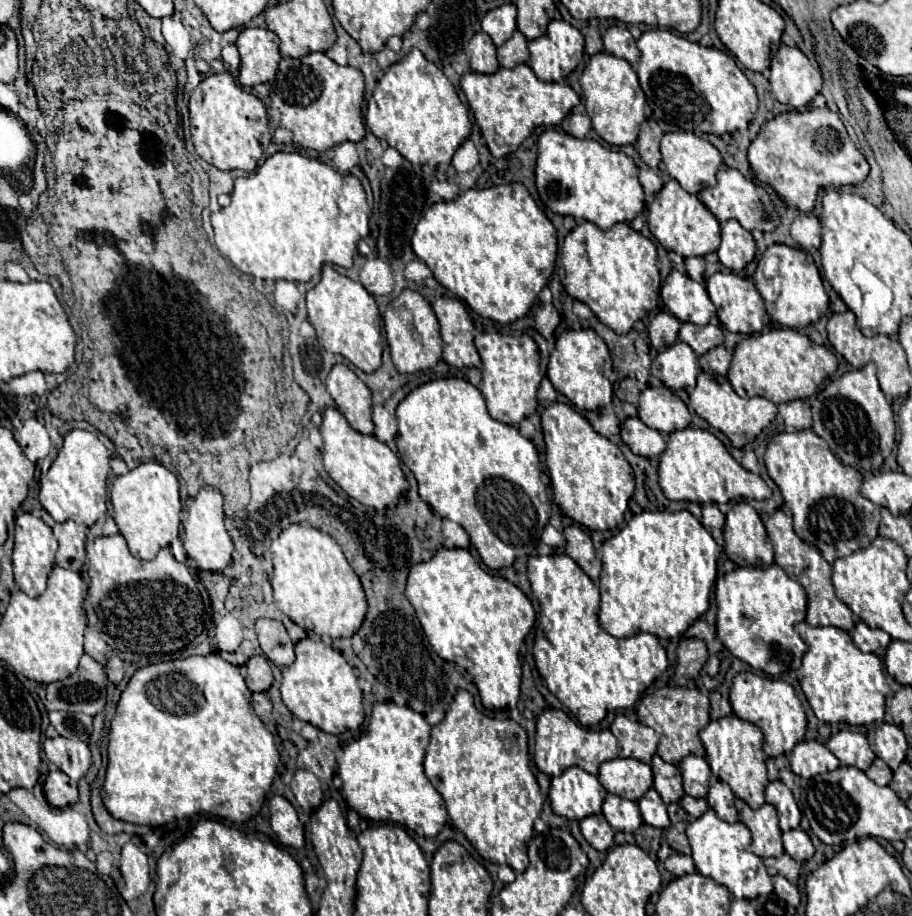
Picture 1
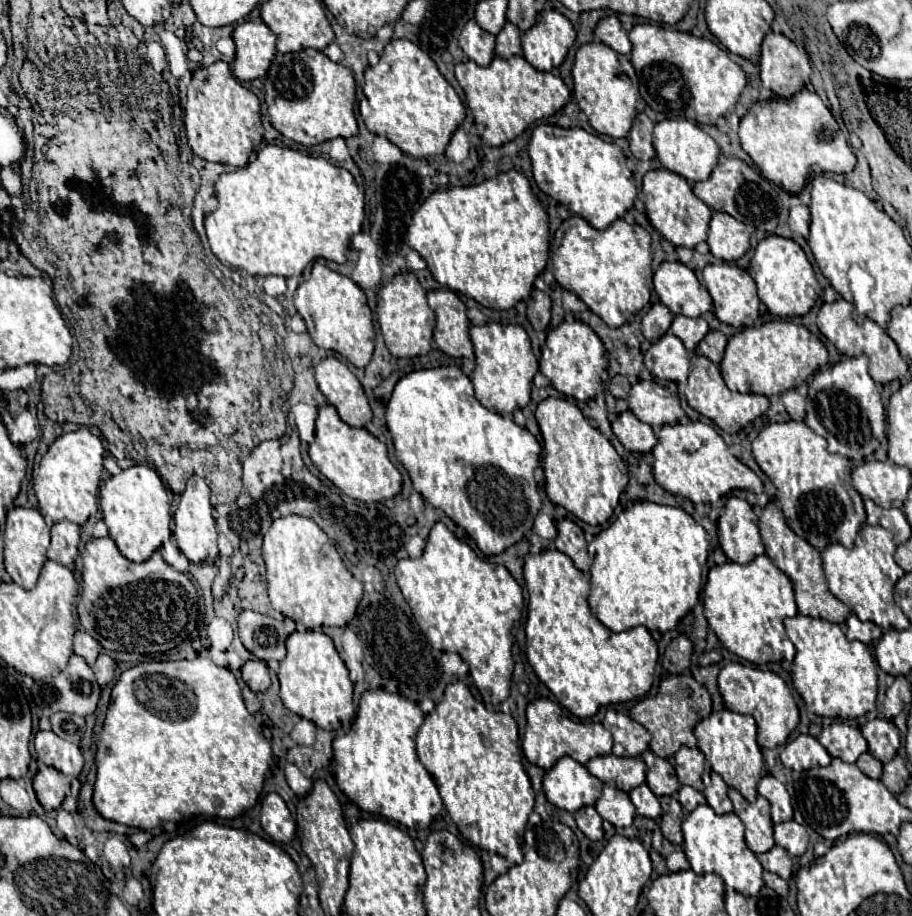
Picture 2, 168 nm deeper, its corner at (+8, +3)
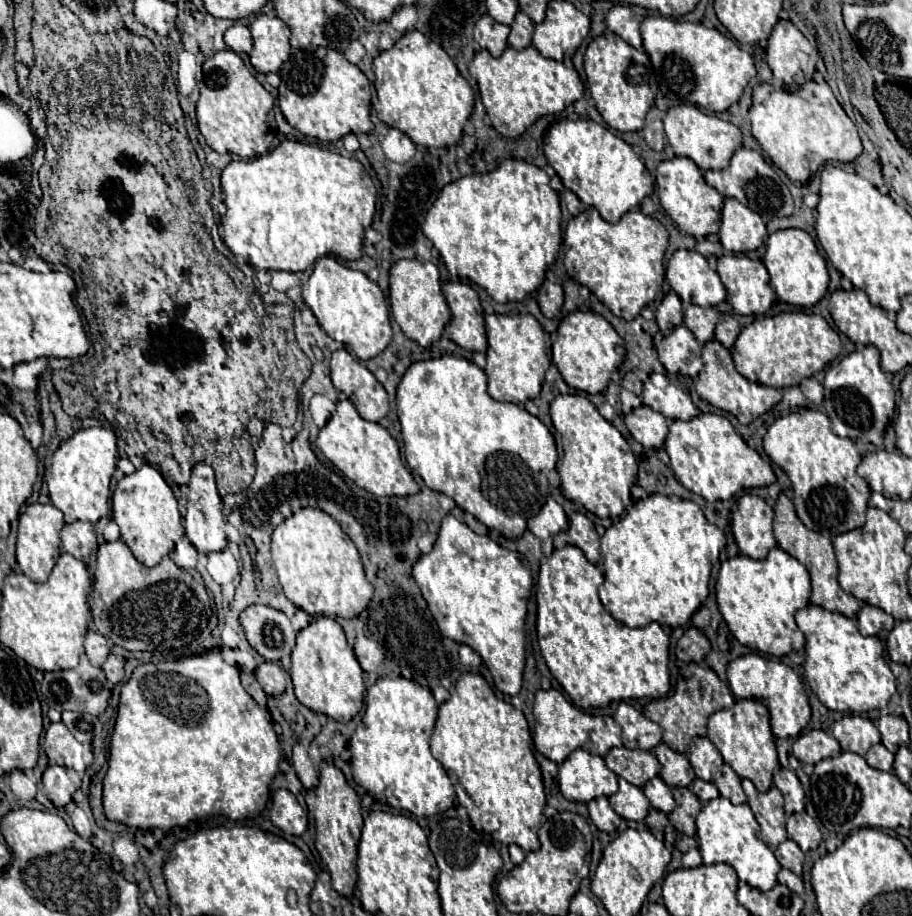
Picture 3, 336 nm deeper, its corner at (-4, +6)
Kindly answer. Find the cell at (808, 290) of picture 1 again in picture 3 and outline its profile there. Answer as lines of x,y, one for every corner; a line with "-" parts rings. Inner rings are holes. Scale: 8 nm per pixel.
789,228
773,232
767,240
767,254
763,262
771,276
771,288
775,290
779,300
797,308
813,308
827,294
829,272
825,258
821,256
815,240
805,230

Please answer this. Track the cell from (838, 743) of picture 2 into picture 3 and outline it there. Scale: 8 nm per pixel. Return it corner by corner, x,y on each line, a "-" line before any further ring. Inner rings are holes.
845,716
833,724
833,736
841,744
843,750
865,756
867,750
881,742
879,730
871,724
869,718
863,716

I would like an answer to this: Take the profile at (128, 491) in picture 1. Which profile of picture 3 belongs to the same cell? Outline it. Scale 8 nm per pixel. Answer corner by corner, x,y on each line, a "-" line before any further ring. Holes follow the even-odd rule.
149,464
141,466
117,482
113,492
113,520
121,530
121,540
131,548
133,556
145,566
157,566
163,556
171,554
175,542
185,534
177,498
161,472

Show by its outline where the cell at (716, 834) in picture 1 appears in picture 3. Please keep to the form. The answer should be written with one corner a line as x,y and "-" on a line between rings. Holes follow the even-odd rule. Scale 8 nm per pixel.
719,796
703,806
697,822
697,840
703,856
703,864
729,864
735,868
739,880
751,884
757,890
771,890
777,884
777,872
781,870
773,850
759,838
759,824
747,804
731,804
727,798

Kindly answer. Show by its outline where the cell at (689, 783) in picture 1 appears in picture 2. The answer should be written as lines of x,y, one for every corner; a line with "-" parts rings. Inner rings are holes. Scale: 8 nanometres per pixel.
681,747
675,753
675,771
681,785
703,789
701,781
703,767
705,767
705,755
697,747

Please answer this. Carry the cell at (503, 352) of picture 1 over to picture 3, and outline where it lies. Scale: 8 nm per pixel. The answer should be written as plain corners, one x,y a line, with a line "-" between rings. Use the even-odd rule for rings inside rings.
491,314
485,316
485,330
487,330
487,368
485,374
489,378
487,392
497,402
511,402
523,406
527,400
533,400
541,392
543,376
549,368
549,358
545,350
545,330
531,314
517,314
517,316
501,316

